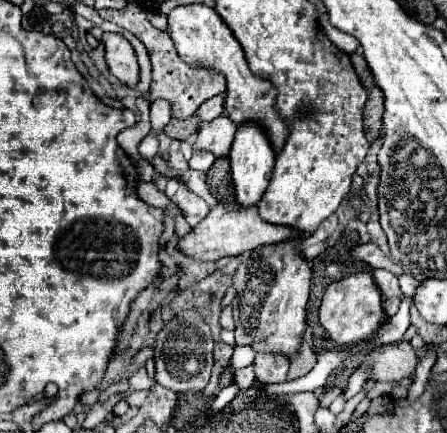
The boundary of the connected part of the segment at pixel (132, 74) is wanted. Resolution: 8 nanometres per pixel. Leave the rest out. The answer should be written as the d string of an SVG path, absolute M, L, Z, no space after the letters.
M104 33L102 43L106 45L106 61L112 75L134 89L140 83L140 67L134 47L118 33Z

